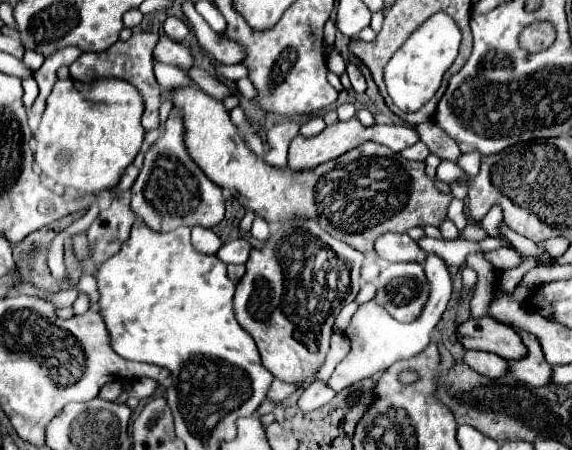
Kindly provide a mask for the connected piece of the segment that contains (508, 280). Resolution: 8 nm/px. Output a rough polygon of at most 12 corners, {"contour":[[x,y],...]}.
{"contour":[[520,254],[522,263],[498,273],[497,282],[504,293],[512,293],[522,277],[542,264]]}

